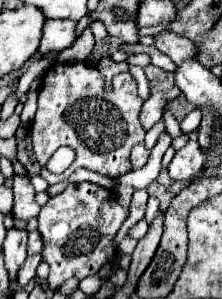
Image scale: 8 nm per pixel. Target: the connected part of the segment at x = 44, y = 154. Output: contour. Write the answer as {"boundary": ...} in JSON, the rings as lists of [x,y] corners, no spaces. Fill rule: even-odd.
{"boundary":[[[55,63],[45,73],[39,91],[37,115],[31,123],[31,139],[43,179],[49,185],[69,179],[69,175],[81,167],[111,179],[131,171],[129,153],[145,139],[147,133],[139,123],[143,99],[137,95],[137,81],[131,73],[115,75],[111,81],[113,89],[109,93],[103,91],[103,83],[103,75],[91,63]],[[61,145],[75,149],[77,157],[65,173],[53,175],[47,171],[47,161]]]}

